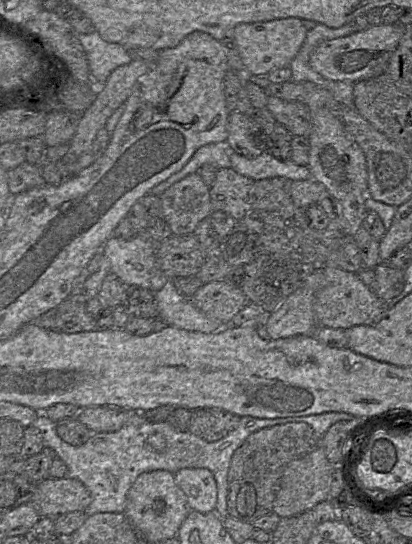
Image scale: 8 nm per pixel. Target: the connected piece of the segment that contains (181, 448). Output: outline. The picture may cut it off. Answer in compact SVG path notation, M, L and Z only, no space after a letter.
M325 412L308 416L272 419L244 416L241 417L239 425L236 429L231 431L224 438L215 442L207 442L189 431L178 431L167 421L151 422L141 413L135 414L135 416L130 418L121 429L115 432L94 433L89 440L82 445L71 445L62 440L57 433L57 422L52 421L45 414L39 414L39 416L32 423L32 426L41 432L45 447L53 449L65 462L68 468L68 478L81 481L90 491L92 501L85 510L86 516L91 516L96 513L124 513L127 493L137 477L142 473L155 470L167 470L175 474L177 471L184 468L206 468L214 475L217 485L217 504L215 513L221 518L226 518L229 516L227 509L227 475L231 464L231 459L234 452L252 433L263 428L269 428L285 423L304 422L310 425L318 436L322 437L334 423L339 421L348 421L353 417L353 415L345 412Z

